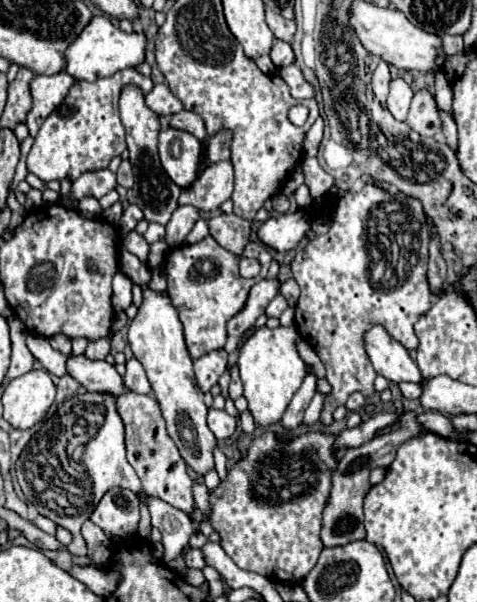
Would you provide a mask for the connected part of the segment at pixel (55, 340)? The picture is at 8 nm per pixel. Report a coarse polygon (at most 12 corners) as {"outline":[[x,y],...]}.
{"outline":[[65,335],[49,339],[53,349],[65,355],[71,353],[71,339]]}

